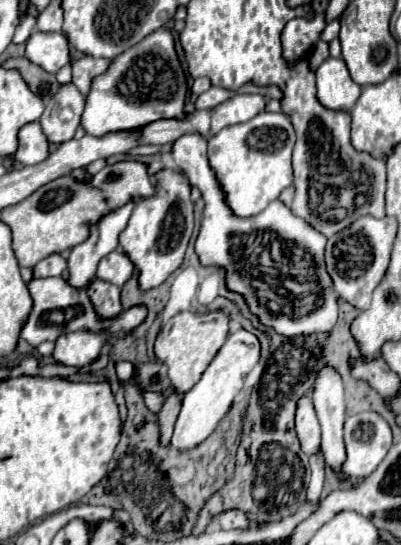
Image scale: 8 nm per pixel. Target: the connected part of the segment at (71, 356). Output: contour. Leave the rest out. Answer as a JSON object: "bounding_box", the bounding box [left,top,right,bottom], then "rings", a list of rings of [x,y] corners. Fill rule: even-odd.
{"bounding_box":[52,331,106,367],"rings":[[[94,331],[64,333],[56,339],[52,357],[58,363],[70,365],[70,367],[90,365],[92,361],[98,359],[104,343],[106,343],[106,337],[102,333],[94,333]]]}

